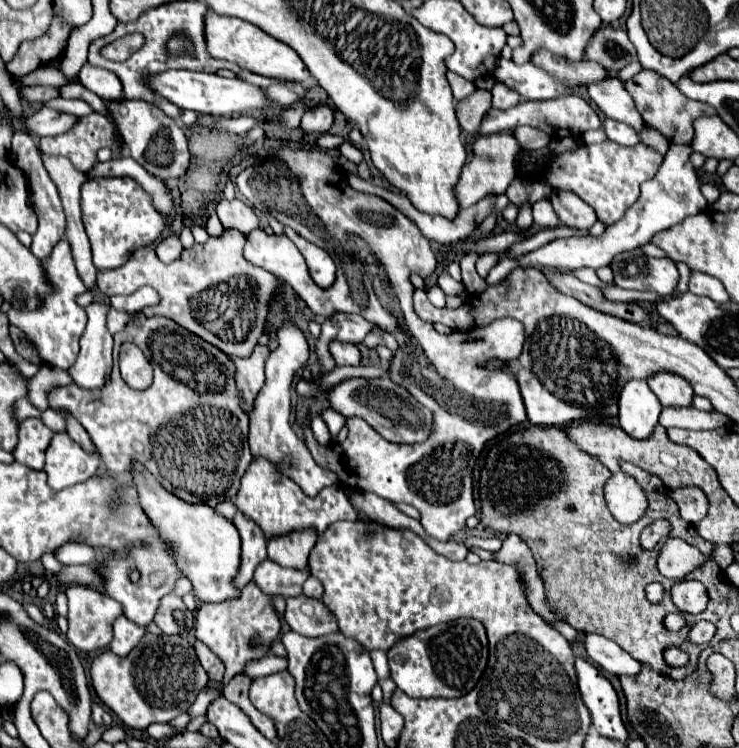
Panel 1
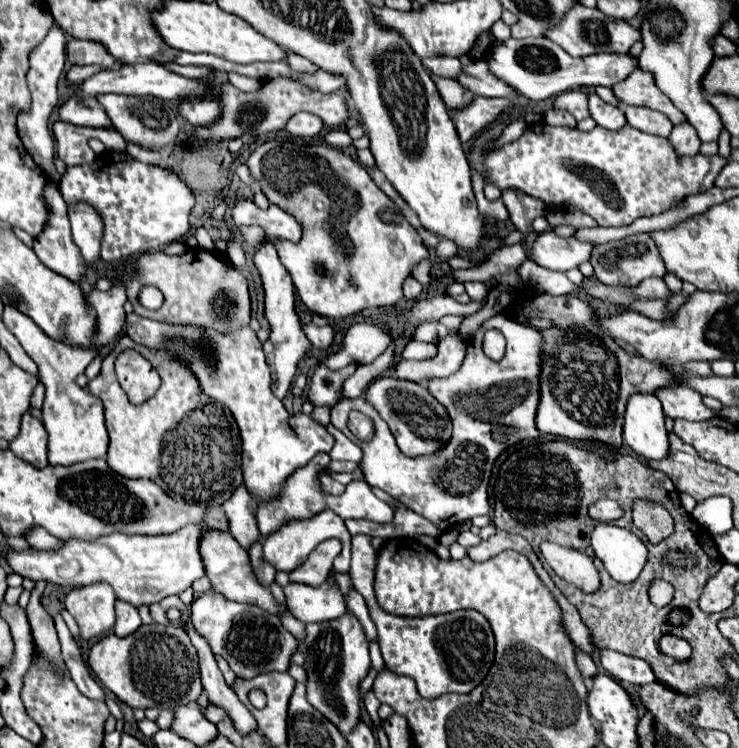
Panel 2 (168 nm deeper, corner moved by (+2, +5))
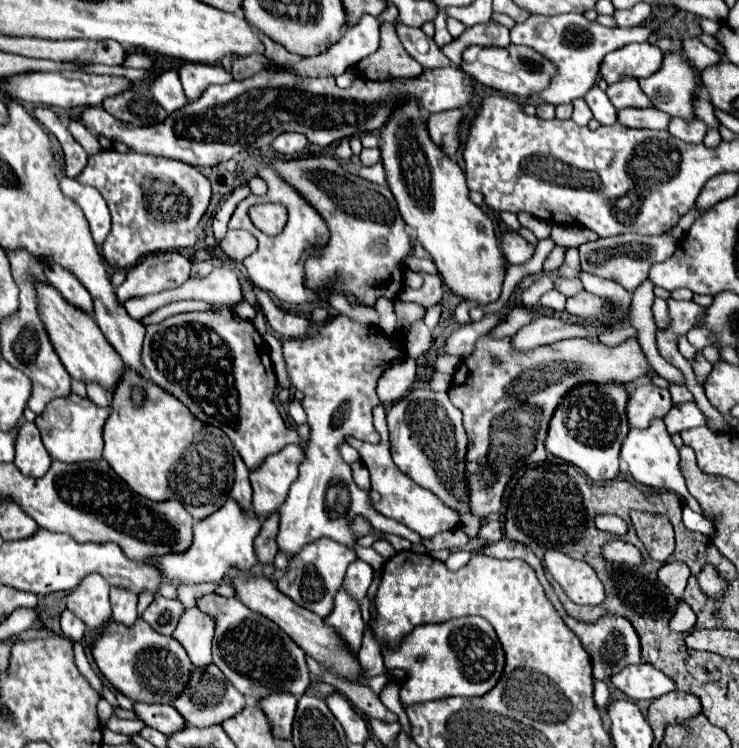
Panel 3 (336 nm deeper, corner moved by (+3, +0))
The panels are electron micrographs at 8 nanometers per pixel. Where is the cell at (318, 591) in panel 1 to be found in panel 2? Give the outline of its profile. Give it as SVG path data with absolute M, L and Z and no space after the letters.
M325 540L321 542L311 554L309 560L303 564L303 568L297 568L297 572L291 572L289 578L291 582L299 582L299 584L307 584L307 586L321 586L331 568L333 568L333 554L341 552L341 542L339 540Z

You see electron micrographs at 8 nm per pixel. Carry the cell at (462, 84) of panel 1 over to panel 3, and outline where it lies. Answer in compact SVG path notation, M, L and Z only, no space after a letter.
M398 25L396 33L404 45L404 49L426 69L430 67L448 67L450 61L448 57L440 51L438 45L434 45L434 39L426 37L422 33L422 29L414 29L414 27L406 27L406 25Z

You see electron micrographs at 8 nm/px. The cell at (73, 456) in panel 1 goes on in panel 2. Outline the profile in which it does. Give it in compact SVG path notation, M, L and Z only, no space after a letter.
M5 306L3 312L3 324L5 328L21 342L25 352L33 358L33 362L39 368L41 382L47 388L45 404L43 404L43 424L49 432L49 464L51 466L73 466L83 460L103 458L107 454L109 436L103 422L103 404L91 396L85 388L79 388L75 384L75 376L79 376L87 364L101 352L107 354L109 348L103 350L83 350L77 346L67 346L59 340L53 340L47 336L29 316L17 312L13 306Z

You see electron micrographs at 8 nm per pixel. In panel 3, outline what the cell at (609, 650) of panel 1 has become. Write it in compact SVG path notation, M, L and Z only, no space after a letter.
M648 663L628 665L610 681L632 701L652 701L676 689L676 683L668 675Z

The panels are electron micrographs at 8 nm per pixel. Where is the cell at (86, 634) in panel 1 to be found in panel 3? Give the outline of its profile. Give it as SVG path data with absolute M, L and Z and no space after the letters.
M98 573L86 575L80 585L68 595L68 609L80 617L86 627L96 629L110 619L110 585Z

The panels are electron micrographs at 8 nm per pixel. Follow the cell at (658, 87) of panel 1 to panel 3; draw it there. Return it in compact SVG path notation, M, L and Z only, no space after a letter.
M620 79L618 83L608 85L606 95L608 95L608 99L612 101L612 105L616 109L624 109L624 107L652 107L648 97L644 97L644 93L640 93L640 87L638 87L636 79Z

